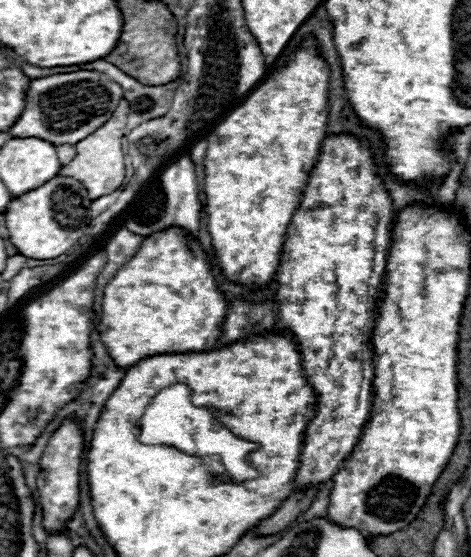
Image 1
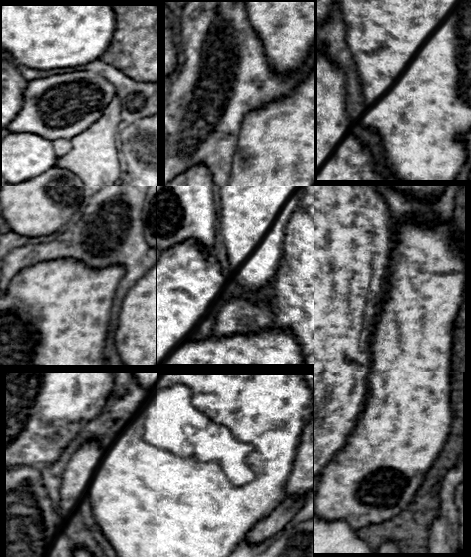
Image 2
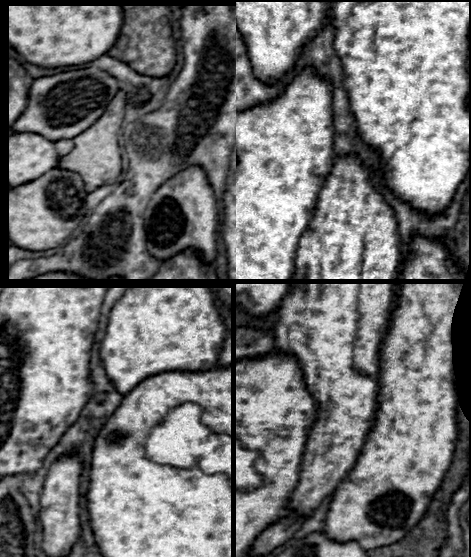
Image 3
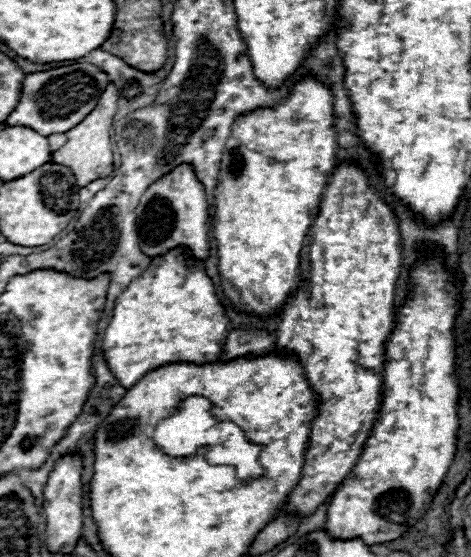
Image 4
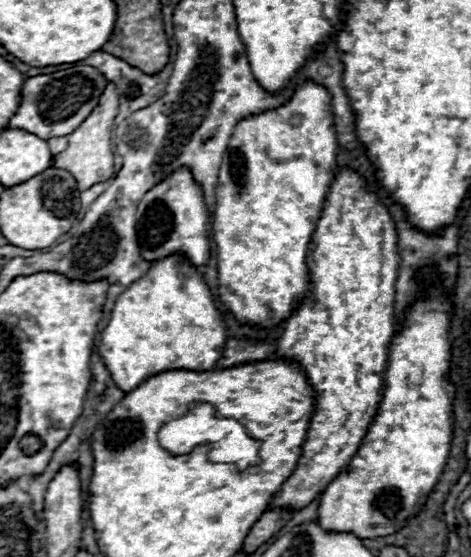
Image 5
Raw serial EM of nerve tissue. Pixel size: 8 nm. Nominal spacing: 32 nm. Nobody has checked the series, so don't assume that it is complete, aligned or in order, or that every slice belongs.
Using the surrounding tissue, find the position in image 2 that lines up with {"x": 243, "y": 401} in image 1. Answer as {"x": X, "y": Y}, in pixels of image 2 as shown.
{"x": 241, "y": 404}

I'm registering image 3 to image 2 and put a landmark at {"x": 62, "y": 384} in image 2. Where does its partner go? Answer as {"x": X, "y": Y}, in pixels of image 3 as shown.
{"x": 45, "y": 387}

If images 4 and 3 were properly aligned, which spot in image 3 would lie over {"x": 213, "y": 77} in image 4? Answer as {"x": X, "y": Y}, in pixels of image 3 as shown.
{"x": 222, "y": 83}

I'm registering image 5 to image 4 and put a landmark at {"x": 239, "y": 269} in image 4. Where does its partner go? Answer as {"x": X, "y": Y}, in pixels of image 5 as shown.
{"x": 240, "y": 273}

